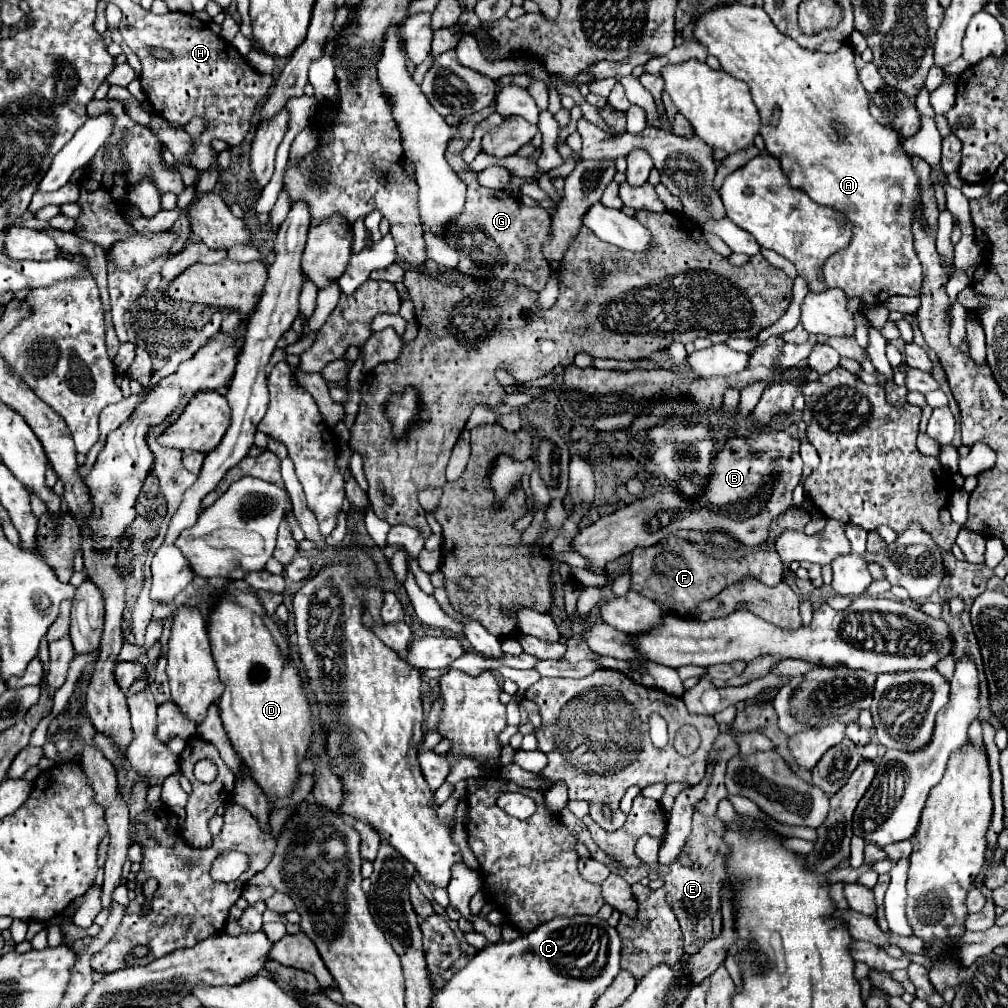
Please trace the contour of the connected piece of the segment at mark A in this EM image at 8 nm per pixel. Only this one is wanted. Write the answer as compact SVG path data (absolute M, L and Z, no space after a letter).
M741 3L717 5L715 9L707 9L693 17L693 37L707 47L709 55L719 59L725 73L749 83L755 105L761 107L761 117L765 117L765 121L769 119L773 107L781 109L779 125L765 129L761 137L767 153L779 159L781 167L789 173L791 185L805 189L805 193L809 193L809 197L817 203L845 211L853 223L851 243L831 255L821 267L825 283L829 287L841 287L847 299L859 299L861 303L885 303L893 295L919 295L921 269L911 233L913 211L919 203L917 175L913 173L909 155L899 147L897 133L883 127L869 113L869 93L865 93L857 77L853 49L845 45L841 51L831 55L801 49L791 37L777 31L761 7Z

